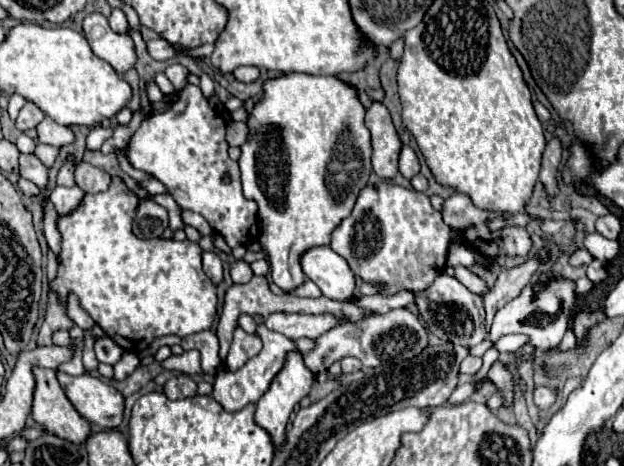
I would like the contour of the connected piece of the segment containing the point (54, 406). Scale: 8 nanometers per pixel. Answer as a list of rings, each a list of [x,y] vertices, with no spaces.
[[[34,366],[32,374],[36,380],[32,418],[38,424],[42,424],[48,432],[52,432],[64,440],[84,442],[92,430],[90,430],[88,422],[68,402],[64,390],[60,388],[60,384],[56,380],[56,372]]]

